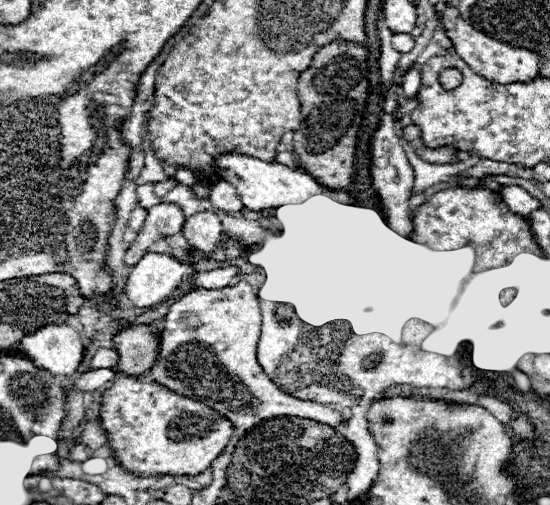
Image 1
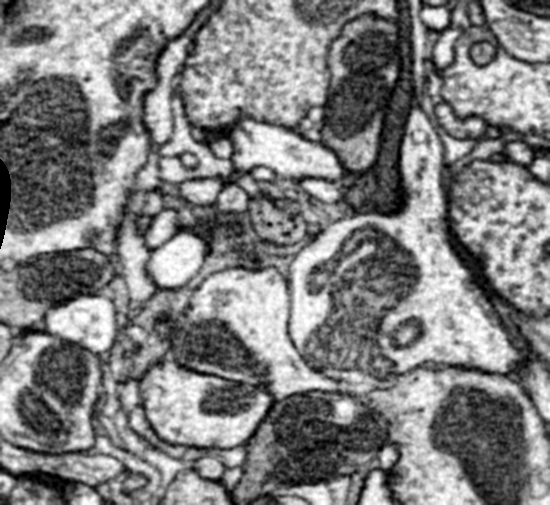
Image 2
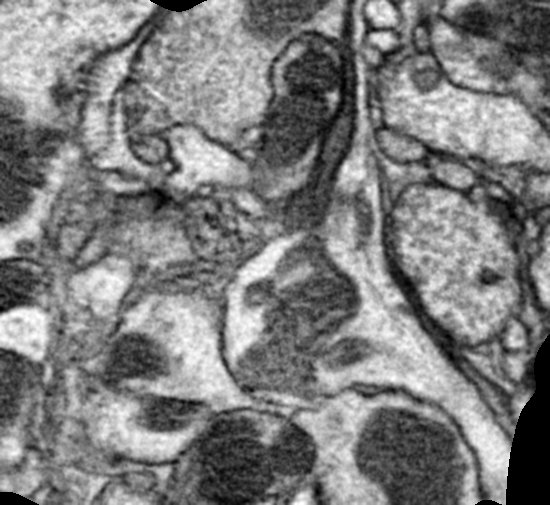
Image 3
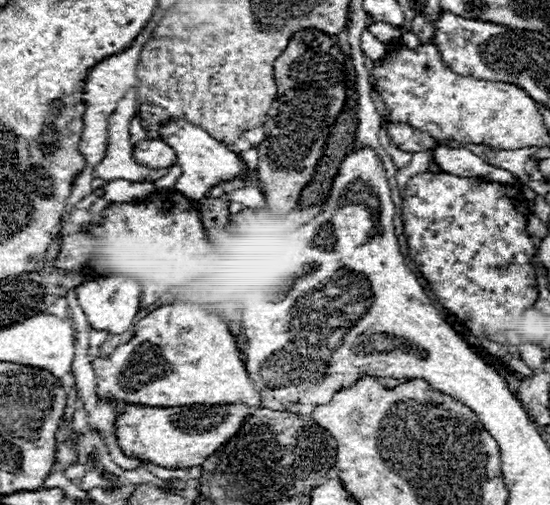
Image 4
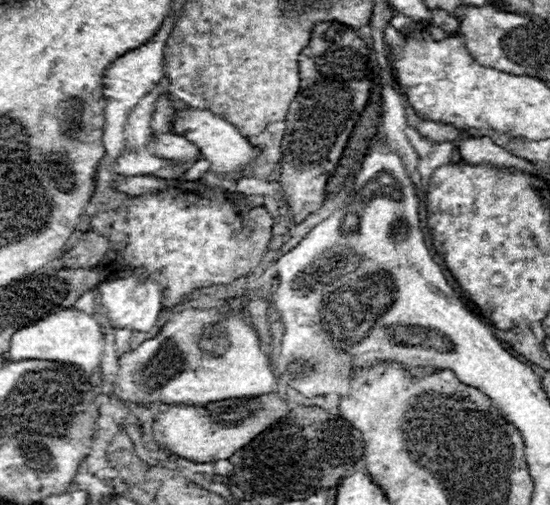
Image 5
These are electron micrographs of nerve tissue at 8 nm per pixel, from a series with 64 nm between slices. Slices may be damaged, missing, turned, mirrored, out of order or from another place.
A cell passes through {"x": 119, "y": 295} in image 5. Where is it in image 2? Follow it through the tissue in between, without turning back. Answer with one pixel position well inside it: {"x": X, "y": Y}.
{"x": 184, "y": 254}

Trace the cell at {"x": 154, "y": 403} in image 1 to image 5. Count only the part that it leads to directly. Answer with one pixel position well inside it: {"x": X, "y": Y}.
{"x": 206, "y": 433}

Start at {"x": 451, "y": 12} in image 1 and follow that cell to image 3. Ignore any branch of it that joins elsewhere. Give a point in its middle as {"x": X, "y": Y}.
{"x": 479, "y": 65}

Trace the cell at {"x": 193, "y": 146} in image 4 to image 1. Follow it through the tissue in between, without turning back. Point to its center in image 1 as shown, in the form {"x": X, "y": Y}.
{"x": 263, "y": 186}

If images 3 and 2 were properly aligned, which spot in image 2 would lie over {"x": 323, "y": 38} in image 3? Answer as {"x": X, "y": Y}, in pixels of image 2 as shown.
{"x": 379, "y": 16}

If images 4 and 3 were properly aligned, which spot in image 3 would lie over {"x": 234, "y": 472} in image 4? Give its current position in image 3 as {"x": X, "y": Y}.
{"x": 210, "y": 470}

